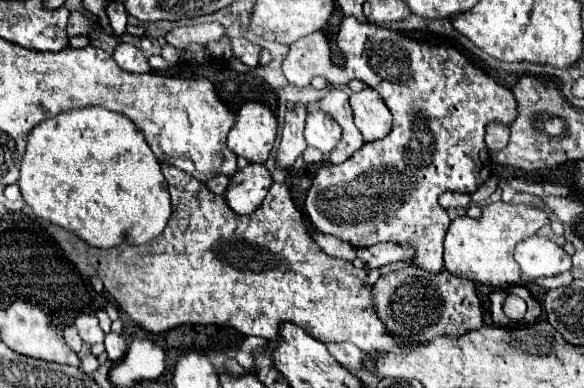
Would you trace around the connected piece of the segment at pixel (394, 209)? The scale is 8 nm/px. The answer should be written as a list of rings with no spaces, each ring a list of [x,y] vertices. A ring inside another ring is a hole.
[[[353,16],[341,22],[333,48],[323,32],[293,42],[283,62],[283,72],[295,86],[309,86],[315,76],[327,78],[333,86],[357,78],[377,90],[393,114],[393,130],[389,136],[377,142],[367,142],[347,162],[337,166],[329,164],[317,172],[305,198],[305,212],[315,230],[349,242],[355,248],[369,248],[379,242],[413,242],[417,252],[409,262],[429,272],[439,272],[443,268],[443,238],[451,220],[447,210],[437,204],[437,198],[443,192],[473,194],[489,178],[491,160],[483,142],[485,126],[489,122],[511,124],[515,120],[517,104],[513,92],[503,88],[481,68],[473,66],[451,46],[423,46],[399,32],[371,22],[359,22]],[[433,54],[441,56],[441,64],[431,64]]]

